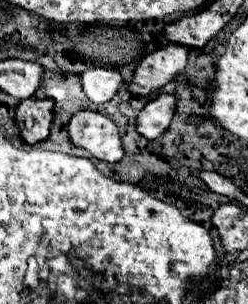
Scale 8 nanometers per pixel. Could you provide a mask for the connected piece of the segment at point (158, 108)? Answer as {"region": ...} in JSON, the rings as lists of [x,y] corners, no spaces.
{"region":[[[159,94],[137,114],[137,132],[147,140],[159,138],[175,116],[175,96]]]}

